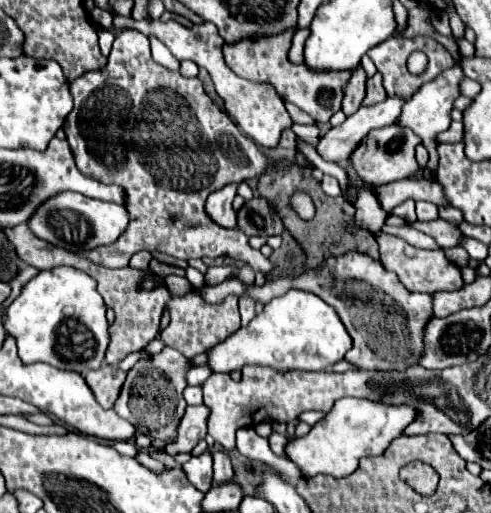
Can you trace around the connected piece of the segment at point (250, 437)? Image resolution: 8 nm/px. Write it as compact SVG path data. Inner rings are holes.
M253 426L249 428L239 428L237 430L237 450L247 456L249 460L259 460L263 464L267 464L269 468L281 472L281 474L287 474L287 478L295 484L299 480L299 470L295 464L291 464L287 458L283 456L277 456L271 448L269 448L269 442L267 438L259 436L255 432Z

